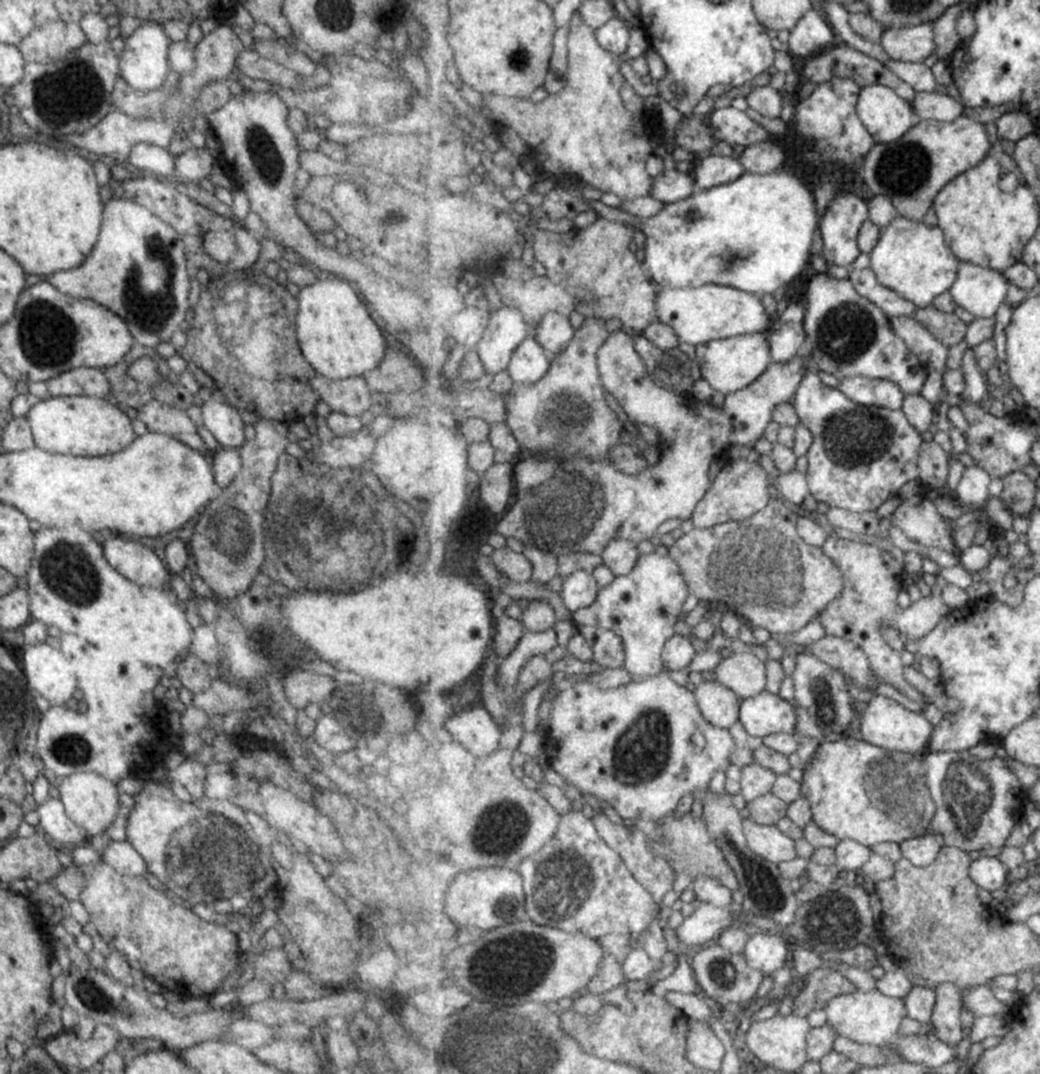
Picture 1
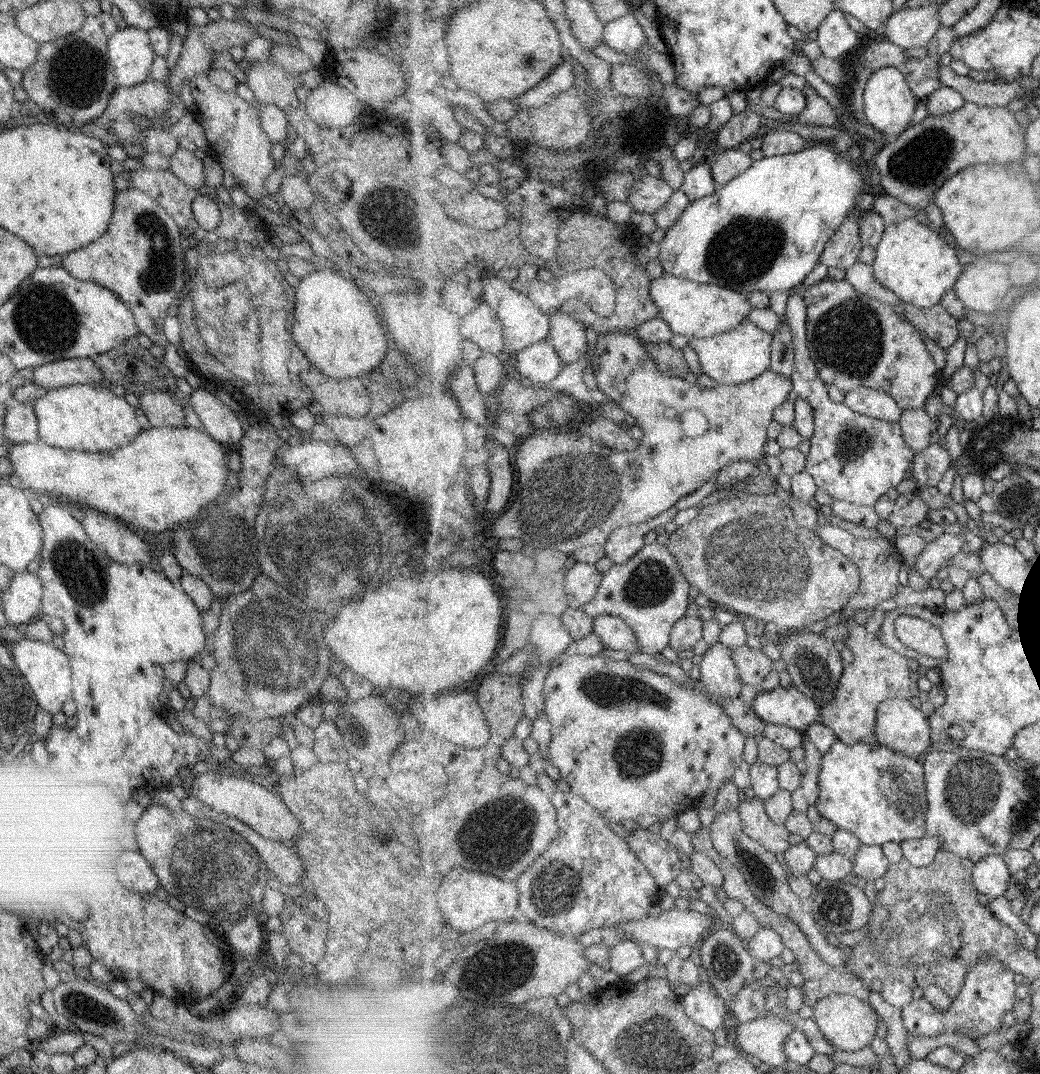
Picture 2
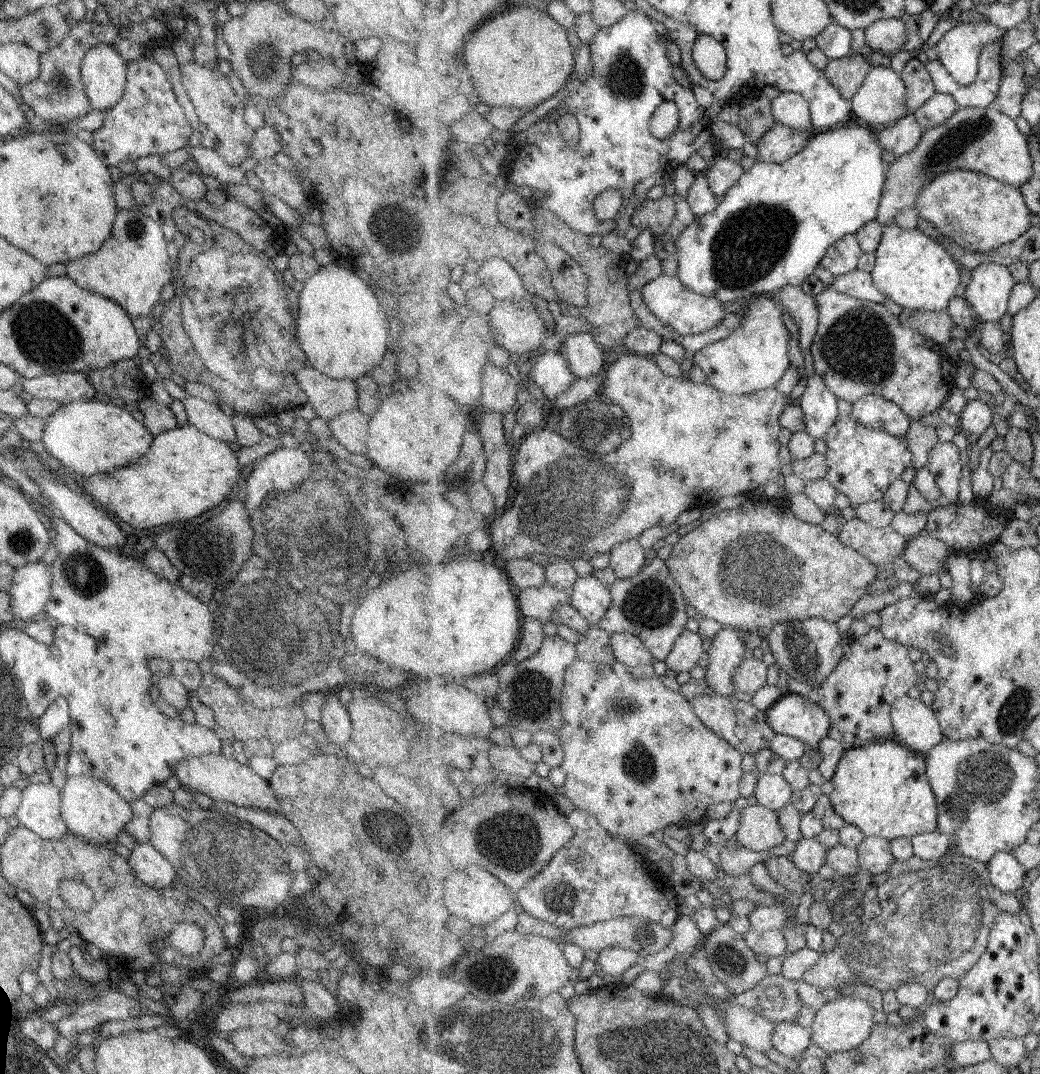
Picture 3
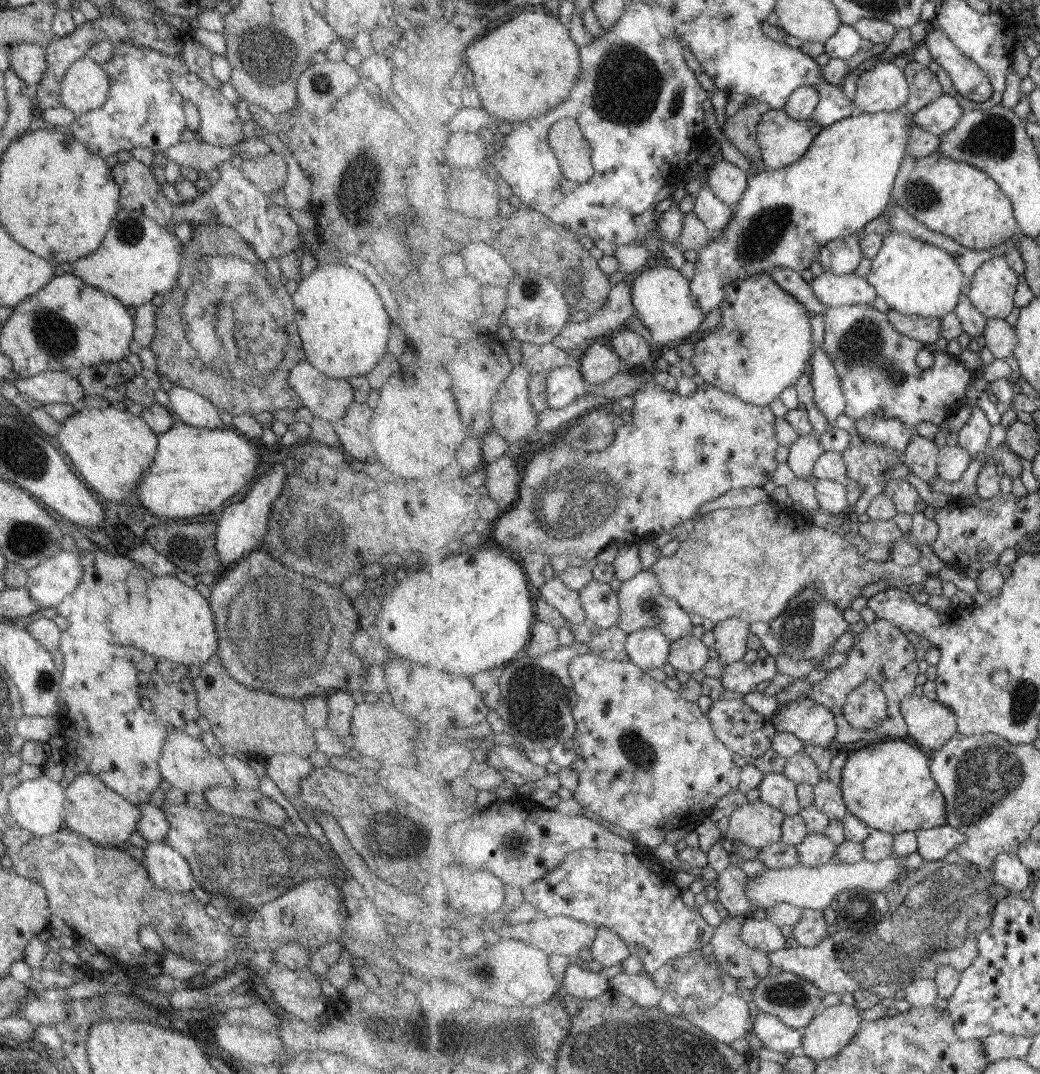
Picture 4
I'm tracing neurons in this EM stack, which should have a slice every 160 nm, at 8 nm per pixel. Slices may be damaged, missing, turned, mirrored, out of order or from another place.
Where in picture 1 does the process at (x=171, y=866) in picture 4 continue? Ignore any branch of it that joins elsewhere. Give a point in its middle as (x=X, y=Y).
(x=120, y=856)

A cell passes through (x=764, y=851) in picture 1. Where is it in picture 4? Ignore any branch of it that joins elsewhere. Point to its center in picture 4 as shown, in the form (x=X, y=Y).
(x=760, y=825)

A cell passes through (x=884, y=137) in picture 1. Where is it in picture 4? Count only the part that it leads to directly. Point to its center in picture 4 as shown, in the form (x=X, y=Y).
(x=885, y=88)

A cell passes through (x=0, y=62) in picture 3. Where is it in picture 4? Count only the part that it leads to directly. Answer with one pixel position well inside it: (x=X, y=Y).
(x=28, y=62)

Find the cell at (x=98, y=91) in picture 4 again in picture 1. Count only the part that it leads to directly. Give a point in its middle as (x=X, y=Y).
(x=144, y=65)

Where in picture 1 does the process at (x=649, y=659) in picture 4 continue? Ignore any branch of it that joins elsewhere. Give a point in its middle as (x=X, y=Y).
(x=608, y=648)

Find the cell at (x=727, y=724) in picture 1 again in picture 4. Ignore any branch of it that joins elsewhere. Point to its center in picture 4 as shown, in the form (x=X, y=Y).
(x=732, y=637)

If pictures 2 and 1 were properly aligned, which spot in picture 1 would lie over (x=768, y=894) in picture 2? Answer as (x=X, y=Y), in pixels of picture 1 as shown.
(x=770, y=898)

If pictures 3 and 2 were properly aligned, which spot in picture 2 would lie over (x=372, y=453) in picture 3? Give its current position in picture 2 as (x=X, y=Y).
(x=375, y=457)

